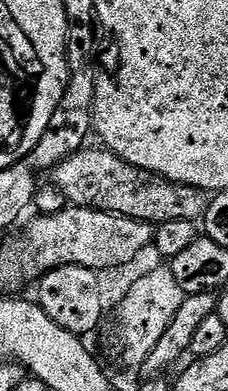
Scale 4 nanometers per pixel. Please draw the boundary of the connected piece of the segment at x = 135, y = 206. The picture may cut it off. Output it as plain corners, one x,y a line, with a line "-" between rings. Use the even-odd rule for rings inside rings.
89,146
75,152
52,169
52,183
57,185
57,191
70,205
98,208
101,212
113,212
116,216
126,216
154,226
176,220
197,222
204,217
210,197
200,188
168,180
165,176
155,176
139,166
131,166
104,147
96,147

